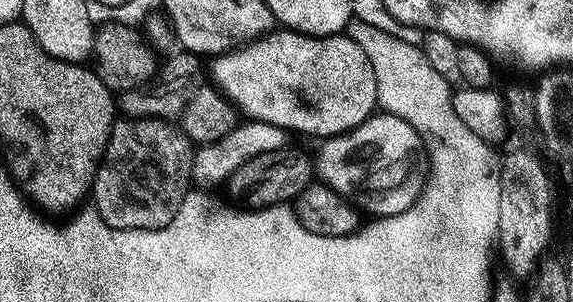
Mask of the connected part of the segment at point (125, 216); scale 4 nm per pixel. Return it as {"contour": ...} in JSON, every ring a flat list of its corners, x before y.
{"contour":[[117,118,90,188,96,212,118,229,165,227,190,190,193,154,193,144,175,122]]}

